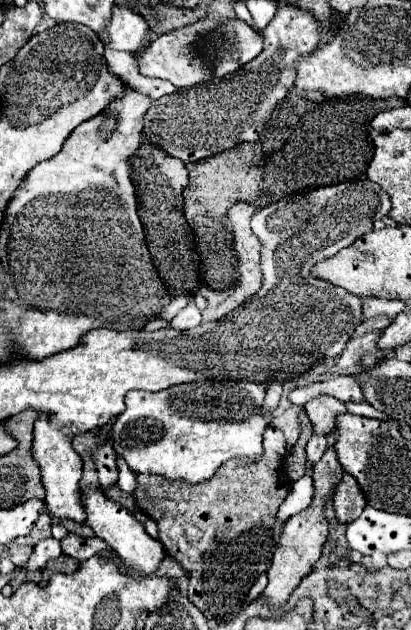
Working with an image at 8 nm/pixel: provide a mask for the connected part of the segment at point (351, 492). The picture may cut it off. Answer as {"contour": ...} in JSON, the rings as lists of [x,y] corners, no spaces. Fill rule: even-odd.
{"contour":[[[343,474],[343,480],[339,482],[335,496],[333,496],[333,506],[337,512],[337,520],[343,524],[353,522],[367,506],[365,496],[363,496],[357,480],[351,474]]]}

